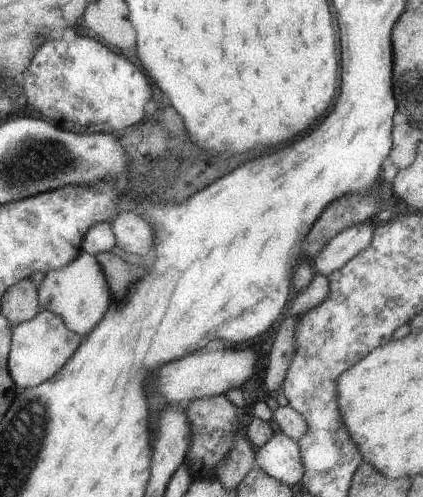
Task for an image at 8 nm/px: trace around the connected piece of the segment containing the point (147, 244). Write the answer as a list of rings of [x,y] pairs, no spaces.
[[[119,210],[109,224],[116,246],[125,252],[141,257],[148,254],[157,243],[154,240],[152,228],[139,215],[131,211]]]

